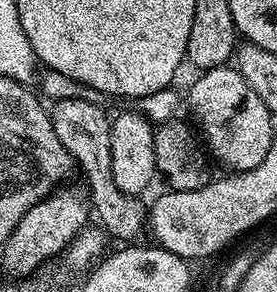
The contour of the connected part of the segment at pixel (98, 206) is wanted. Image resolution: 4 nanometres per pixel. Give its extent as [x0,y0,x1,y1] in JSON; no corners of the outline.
[50,99,148,242]

